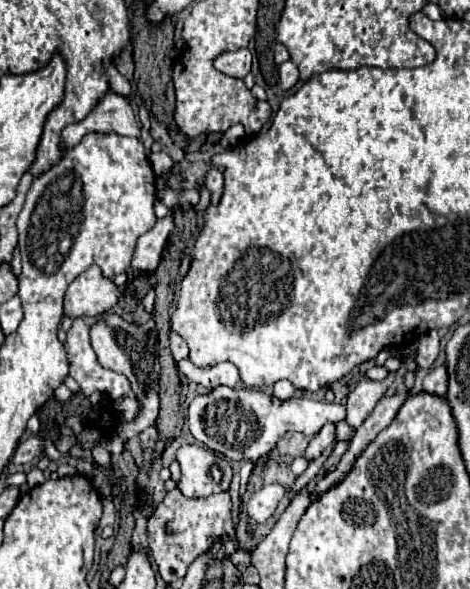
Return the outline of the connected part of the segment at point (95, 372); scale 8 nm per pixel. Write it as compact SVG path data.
M75 319L71 329L67 331L67 339L65 339L65 351L67 351L67 359L69 359L69 371L71 371L71 377L79 383L81 387L81 397L89 399L89 395L93 391L101 391L109 397L109 401L119 401L123 397L135 397L131 385L129 385L129 379L123 375L123 373L115 373L111 369L105 369L99 365L97 361L97 355L91 347L91 341L89 341L89 325L87 321L83 319Z

